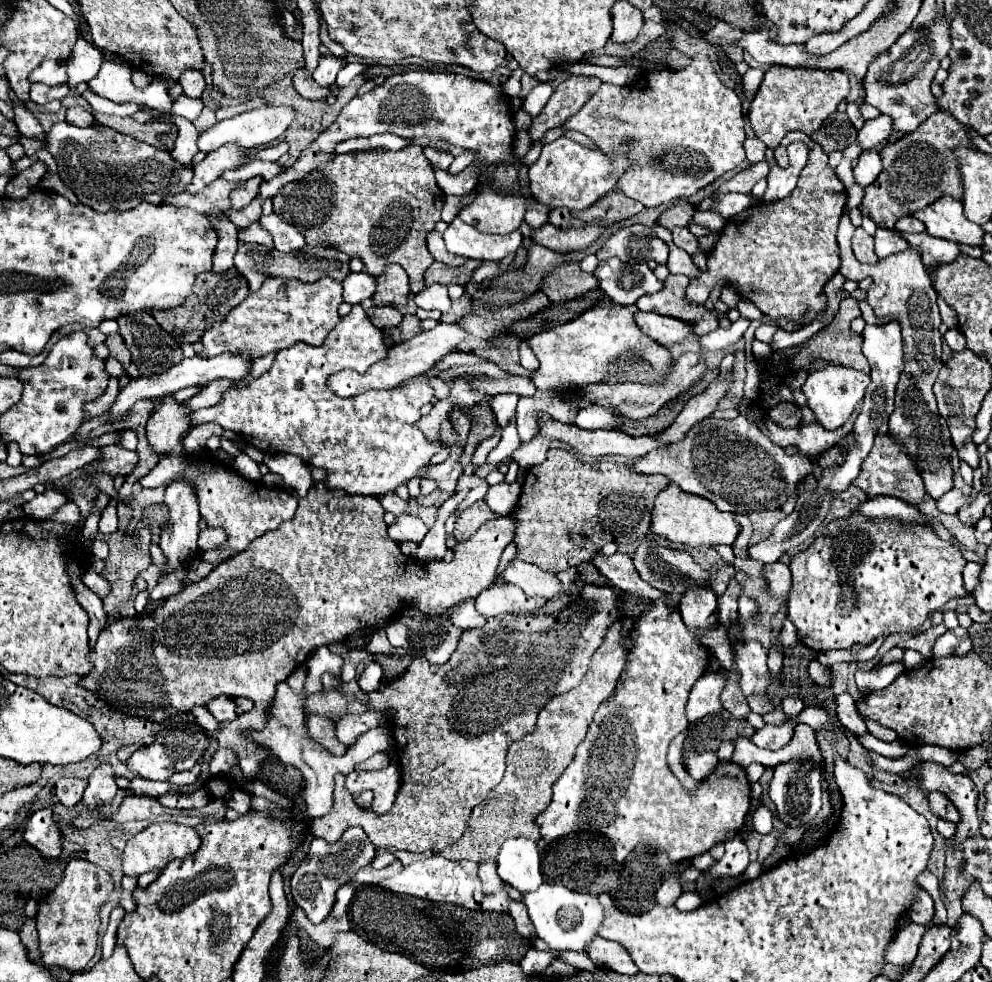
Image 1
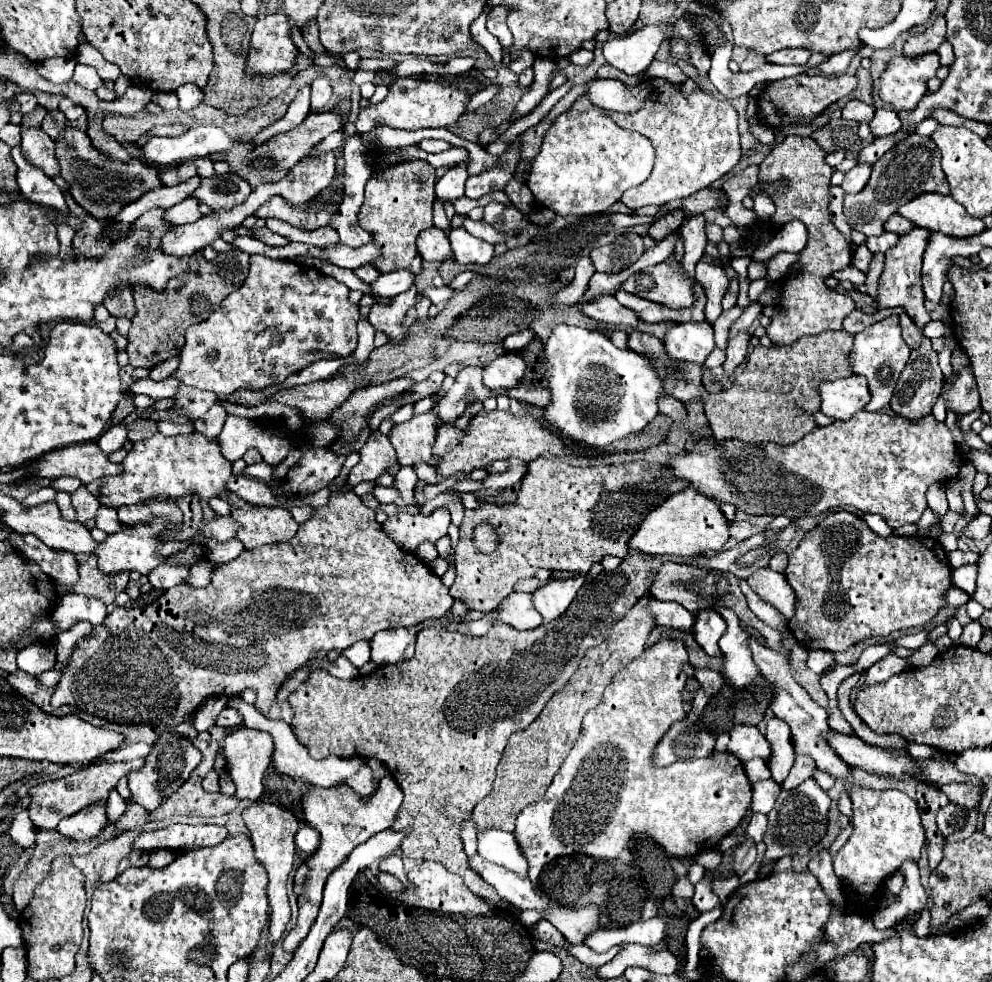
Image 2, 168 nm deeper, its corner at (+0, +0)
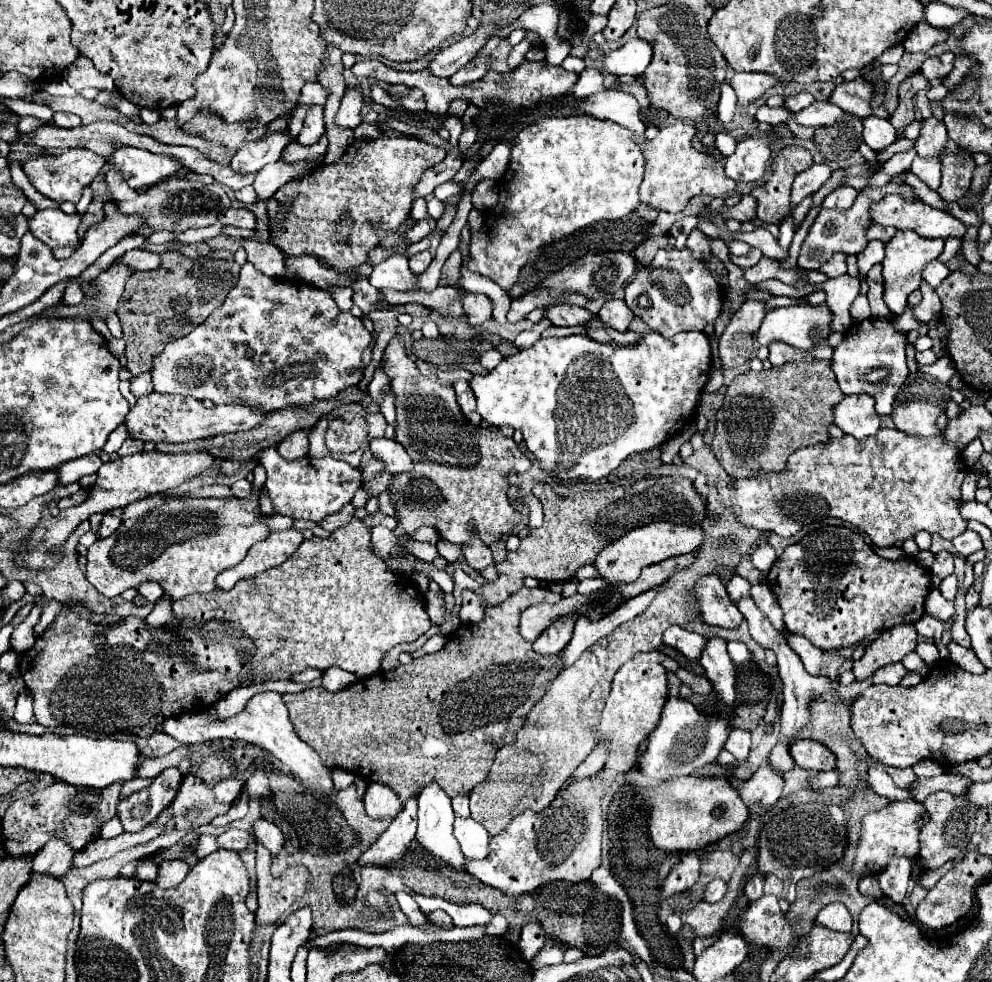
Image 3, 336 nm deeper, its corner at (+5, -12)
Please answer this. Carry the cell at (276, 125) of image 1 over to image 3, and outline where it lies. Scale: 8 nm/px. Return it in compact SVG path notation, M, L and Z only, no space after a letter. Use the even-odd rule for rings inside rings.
M125 146L117 148L111 154L111 162L123 172L131 188L153 186L181 170L179 160L173 160L171 156L157 156L153 152L143 152L139 148Z

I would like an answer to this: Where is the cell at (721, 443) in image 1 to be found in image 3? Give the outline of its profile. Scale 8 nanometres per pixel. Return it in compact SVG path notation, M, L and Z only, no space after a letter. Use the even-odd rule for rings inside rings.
M941 410L941 416L937 418L937 426L939 426L937 436L923 438L923 436L903 434L897 428L879 428L875 436L863 440L855 440L853 436L843 436L843 438L827 440L825 444L799 448L789 456L787 468L783 472L767 474L761 470L759 476L755 478L745 478L745 480L733 478L731 484L719 480L715 484L717 494L719 500L733 510L733 514L741 524L759 530L771 530L783 538L793 536L805 524L833 516L865 532L877 546L893 546L897 540L913 538L919 530L927 530L931 534L937 532L943 538L953 540L955 536L967 530L967 520L963 520L959 514L959 506L963 502L959 488L967 474L967 466L961 460L959 450L951 446L945 438L947 422L949 422L947 412Z

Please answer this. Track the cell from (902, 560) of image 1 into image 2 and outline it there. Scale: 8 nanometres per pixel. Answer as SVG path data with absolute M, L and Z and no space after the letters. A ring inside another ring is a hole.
M844 510L828 514L800 540L788 558L784 576L796 594L796 612L788 628L806 650L842 652L868 636L888 636L894 630L926 626L944 606L944 594L952 586L948 558L936 540L894 534L880 538L860 516Z

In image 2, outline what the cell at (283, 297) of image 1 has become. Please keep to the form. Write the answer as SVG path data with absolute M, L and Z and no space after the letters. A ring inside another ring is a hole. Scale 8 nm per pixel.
M252 254L250 272L244 284L230 296L226 296L222 304L214 308L208 320L186 330L186 342L180 350L180 364L172 372L172 376L182 384L226 396L240 388L260 390L282 384L288 376L298 374L300 370L322 358L348 358L354 354L358 344L356 322L360 320L360 306L350 304L348 292L350 290L344 284L312 266L298 266L288 260L274 260L262 254ZM308 352L320 354L314 354L314 358L306 358Z

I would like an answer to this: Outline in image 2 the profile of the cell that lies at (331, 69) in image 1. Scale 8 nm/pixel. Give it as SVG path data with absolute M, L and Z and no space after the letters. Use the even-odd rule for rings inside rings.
M318 76L312 82L312 98L310 98L310 112L322 110L332 96L332 86L324 76Z

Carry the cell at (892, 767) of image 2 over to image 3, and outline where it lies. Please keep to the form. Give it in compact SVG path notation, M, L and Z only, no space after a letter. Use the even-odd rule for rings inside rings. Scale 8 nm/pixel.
M817 740L793 742L791 754L795 758L795 764L807 770L833 770L837 766L837 756Z

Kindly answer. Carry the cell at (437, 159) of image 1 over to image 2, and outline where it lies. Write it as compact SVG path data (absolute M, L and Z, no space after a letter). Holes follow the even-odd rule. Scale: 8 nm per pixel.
M422 140L416 146L424 152L444 152L444 150L450 148L450 144L444 142L444 140Z

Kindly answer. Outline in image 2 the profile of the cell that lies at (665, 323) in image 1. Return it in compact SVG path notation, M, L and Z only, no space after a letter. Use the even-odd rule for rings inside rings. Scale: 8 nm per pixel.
M600 296L590 302L582 302L580 310L588 318L594 318L606 324L614 324L614 326L640 326L642 324L634 316L634 312L630 312L628 308L622 308L618 300L614 300L614 296Z

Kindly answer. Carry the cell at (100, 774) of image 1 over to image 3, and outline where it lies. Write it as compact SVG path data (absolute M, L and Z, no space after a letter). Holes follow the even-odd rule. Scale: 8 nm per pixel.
M53 838L49 840L33 858L33 872L41 874L51 874L55 878L65 876L73 868L73 856L77 854L75 848L69 848L65 840Z

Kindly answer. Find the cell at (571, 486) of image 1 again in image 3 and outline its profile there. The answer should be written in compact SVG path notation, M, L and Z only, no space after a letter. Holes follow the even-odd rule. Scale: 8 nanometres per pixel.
M649 476L635 480L627 486L605 488L605 490L579 490L561 496L551 484L535 482L533 494L543 504L543 526L533 528L519 544L515 552L507 552L507 558L495 564L497 580L485 580L485 584L475 590L485 608L501 604L507 596L523 586L527 576L541 582L567 582L575 578L583 564L595 564L601 548L619 540L623 534L637 526L651 522L677 522L677 524L701 524L705 518L705 502L691 486L691 480L683 476Z

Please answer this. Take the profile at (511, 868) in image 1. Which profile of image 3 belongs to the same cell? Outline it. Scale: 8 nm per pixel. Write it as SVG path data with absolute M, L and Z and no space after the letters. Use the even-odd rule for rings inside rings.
M455 818L455 838L461 844L461 850L471 860L485 860L489 856L489 832L475 822L473 818Z

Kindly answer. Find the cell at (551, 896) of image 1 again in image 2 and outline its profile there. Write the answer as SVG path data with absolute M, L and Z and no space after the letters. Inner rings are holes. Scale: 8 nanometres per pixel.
M478 854L468 858L468 866L476 874L480 874L480 878L484 882L494 886L502 900L512 902L512 906L516 906L520 910L528 910L528 908L546 910L548 904L552 902L546 894L536 894L528 878L520 878L516 872L512 872L500 864L488 862Z

